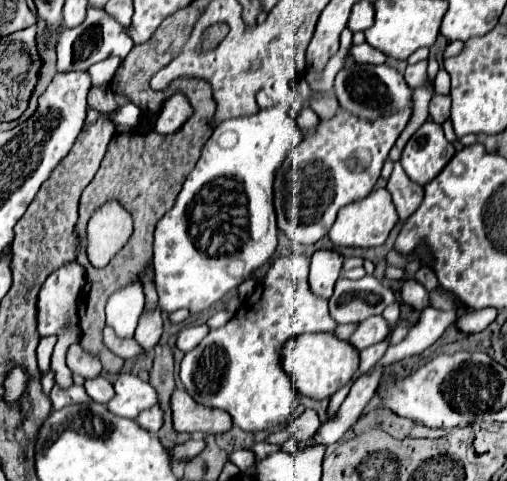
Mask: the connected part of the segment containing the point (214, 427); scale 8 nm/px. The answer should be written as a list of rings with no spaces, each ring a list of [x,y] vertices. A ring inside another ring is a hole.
[[[183,384],[173,392],[171,398],[173,426],[179,432],[203,432],[203,434],[221,434],[231,430],[233,418],[219,408],[207,408],[195,402]]]

